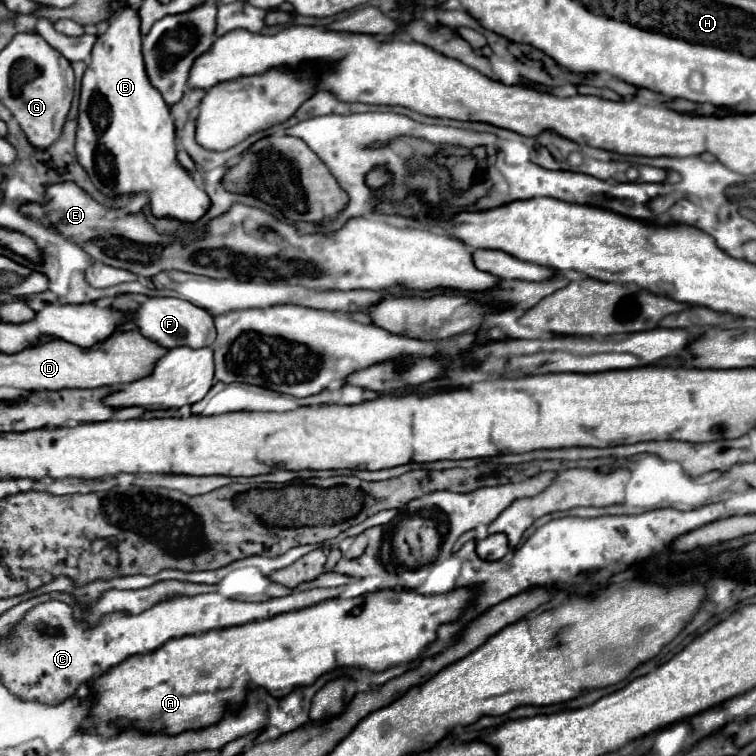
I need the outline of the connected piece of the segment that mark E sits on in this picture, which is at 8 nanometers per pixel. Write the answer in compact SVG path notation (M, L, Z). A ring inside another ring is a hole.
M59 183L47 187L47 203L37 205L29 203L21 207L21 213L45 227L53 225L65 239L79 245L83 251L87 251L95 261L101 261L111 267L119 267L125 271L131 271L141 277L153 277L161 271L167 271L169 267L177 267L179 271L189 271L197 275L207 275L213 279L243 279L243 281L265 281L265 283L289 283L289 285L305 285L315 289L375 289L383 291L395 285L405 285L405 289L411 291L433 291L433 289L457 289L457 291L469 291L469 293L483 293L501 283L499 277L479 271L473 263L473 253L469 247L449 235L437 235L423 229L413 227L395 227L385 223L377 217L355 217L347 221L347 225L335 233L329 235L301 235L293 225L277 221L275 217L267 215L261 209L247 207L247 205L233 205L225 215L219 219L213 219L209 223L209 237L195 243L181 247L173 237L159 235L143 217L143 213L129 213L121 219L105 219L107 209L93 201L81 187L75 183Z

